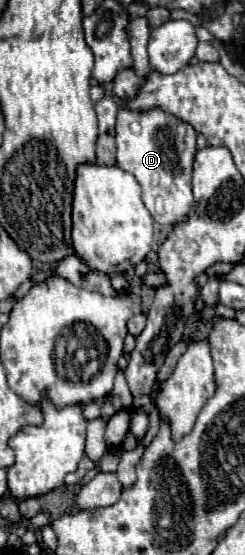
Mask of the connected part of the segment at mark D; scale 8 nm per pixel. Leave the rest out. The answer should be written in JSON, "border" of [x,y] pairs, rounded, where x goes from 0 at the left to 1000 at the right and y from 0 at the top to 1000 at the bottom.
{"border":[[[486,198],[478,209],[478,299],[551,317],[576,335],[576,360],[633,400],[706,407],[771,389],[788,371],[780,299],[796,285],[804,238],[780,223],[722,216],[657,198],[535,202]]]}

